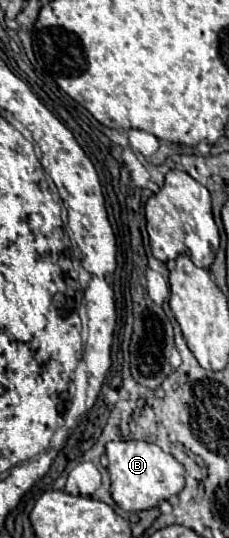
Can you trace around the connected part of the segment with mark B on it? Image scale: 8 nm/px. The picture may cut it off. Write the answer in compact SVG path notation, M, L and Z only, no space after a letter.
M111 441L105 445L111 475L111 497L125 511L145 511L185 487L185 469L169 453L147 441Z

